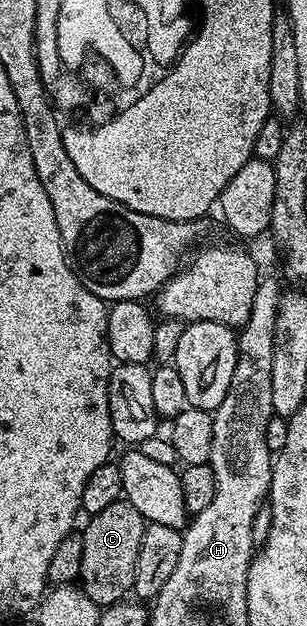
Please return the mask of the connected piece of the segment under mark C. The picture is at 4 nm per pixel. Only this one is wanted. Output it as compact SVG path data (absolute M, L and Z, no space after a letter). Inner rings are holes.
M126 501L109 505L102 513L91 516L82 528L82 569L78 580L86 597L103 609L121 602L134 585L134 565L138 561L138 545L142 545L142 533L146 520Z

